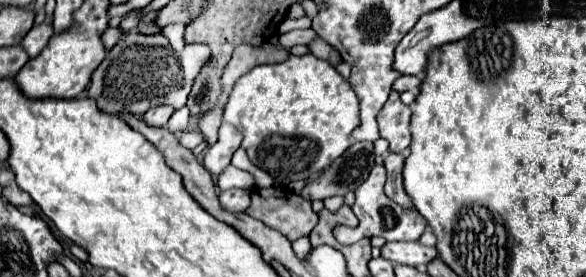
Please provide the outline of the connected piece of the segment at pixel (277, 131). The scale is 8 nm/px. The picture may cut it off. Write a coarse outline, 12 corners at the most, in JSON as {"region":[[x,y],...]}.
{"region":[[328,61],[256,65],[222,121],[274,179],[350,147],[358,97]]}

